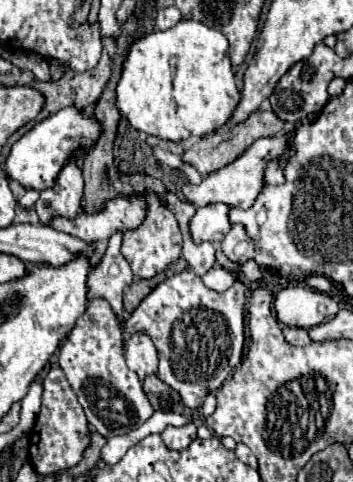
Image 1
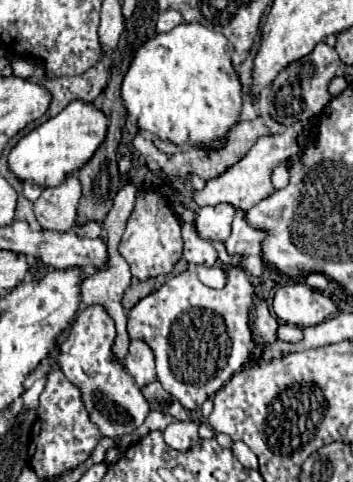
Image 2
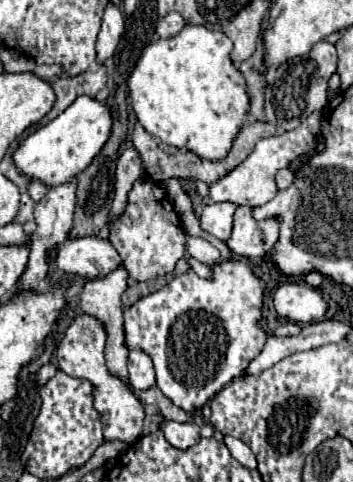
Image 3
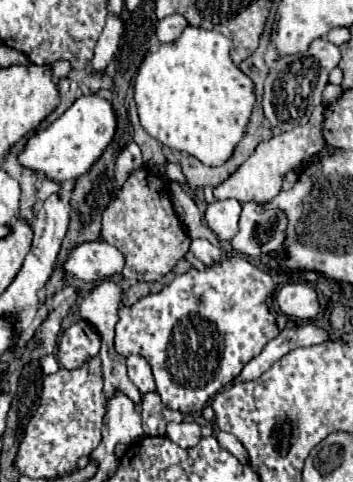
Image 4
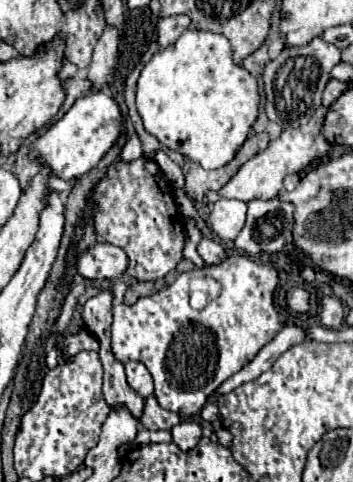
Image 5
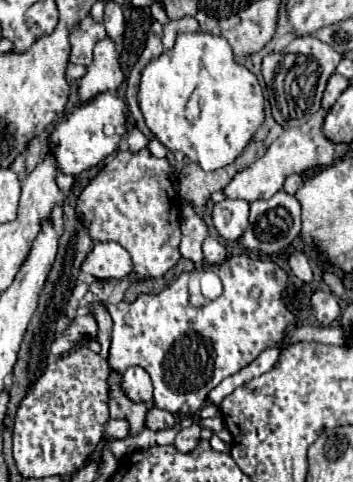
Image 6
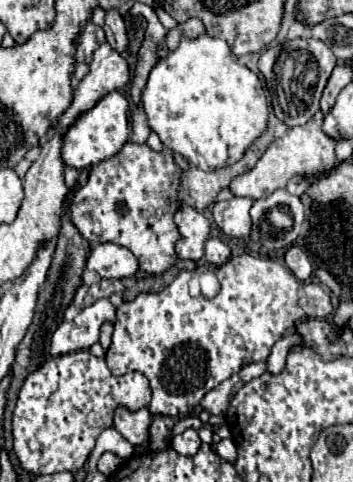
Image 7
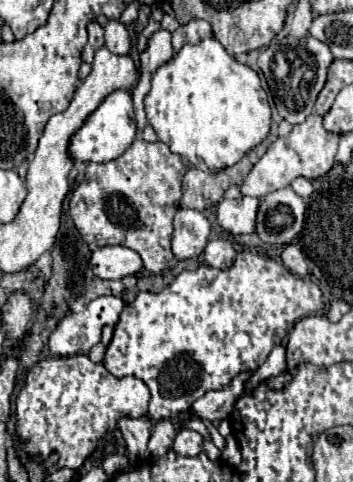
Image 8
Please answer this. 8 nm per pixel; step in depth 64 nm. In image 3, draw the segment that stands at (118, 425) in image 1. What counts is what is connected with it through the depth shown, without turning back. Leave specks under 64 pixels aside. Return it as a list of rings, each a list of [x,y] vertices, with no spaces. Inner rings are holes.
[[[80,314],[74,318],[70,328],[66,330],[64,338],[60,340],[56,348],[56,360],[60,370],[64,370],[72,378],[88,380],[94,386],[92,402],[94,410],[100,414],[100,422],[104,426],[104,438],[106,440],[138,440],[142,436],[142,424],[144,424],[144,404],[134,394],[130,386],[120,380],[120,376],[108,372],[106,360],[104,360],[104,348],[106,348],[108,332],[96,316]]]

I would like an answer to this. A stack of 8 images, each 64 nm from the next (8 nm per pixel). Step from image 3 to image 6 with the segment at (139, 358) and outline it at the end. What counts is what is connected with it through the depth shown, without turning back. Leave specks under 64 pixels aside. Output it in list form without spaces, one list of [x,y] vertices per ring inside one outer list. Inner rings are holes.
[[[132,366],[124,372],[122,388],[128,394],[128,398],[132,398],[134,402],[150,402],[152,400],[150,376],[140,366]]]

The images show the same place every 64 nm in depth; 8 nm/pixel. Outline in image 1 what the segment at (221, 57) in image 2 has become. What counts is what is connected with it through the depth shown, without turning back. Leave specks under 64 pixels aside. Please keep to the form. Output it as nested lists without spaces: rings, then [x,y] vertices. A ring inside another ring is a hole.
[[[180,20],[168,30],[156,30],[130,44],[120,82],[116,86],[116,106],[132,128],[174,142],[218,130],[226,124],[238,102],[240,92],[230,68],[226,36],[196,20]]]

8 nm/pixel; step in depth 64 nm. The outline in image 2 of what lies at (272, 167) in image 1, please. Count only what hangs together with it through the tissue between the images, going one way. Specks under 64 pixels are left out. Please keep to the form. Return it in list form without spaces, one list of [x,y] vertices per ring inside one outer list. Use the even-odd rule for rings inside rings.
[[[280,164],[272,170],[272,184],[276,188],[284,188],[288,184],[288,168],[284,164]]]

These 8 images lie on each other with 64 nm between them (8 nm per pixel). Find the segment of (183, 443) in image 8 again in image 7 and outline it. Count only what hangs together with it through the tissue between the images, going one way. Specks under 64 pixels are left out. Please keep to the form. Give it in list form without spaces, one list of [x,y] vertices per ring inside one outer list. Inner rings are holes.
[[[188,428],[188,430],[184,430],[182,434],[174,436],[174,440],[172,440],[170,446],[172,446],[178,454],[192,456],[192,454],[198,452],[200,444],[202,444],[202,442],[200,442],[200,438],[198,438],[198,432],[196,432],[194,428]]]

